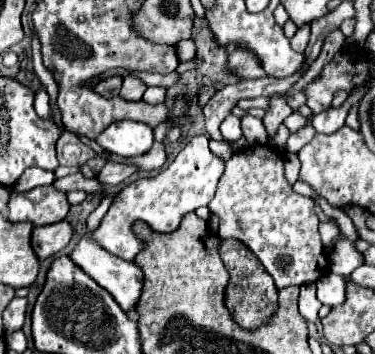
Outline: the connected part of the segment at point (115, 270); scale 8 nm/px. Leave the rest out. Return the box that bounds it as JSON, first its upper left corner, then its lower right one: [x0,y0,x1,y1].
[69,195,143,313]

